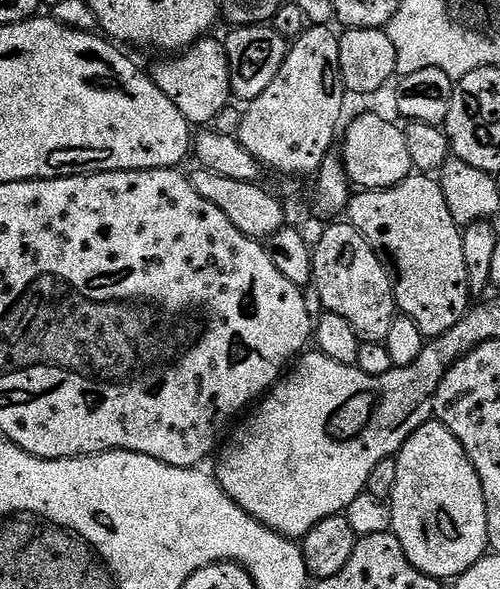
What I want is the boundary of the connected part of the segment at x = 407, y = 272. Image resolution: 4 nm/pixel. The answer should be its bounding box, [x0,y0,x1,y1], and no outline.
[347,173,471,340]

